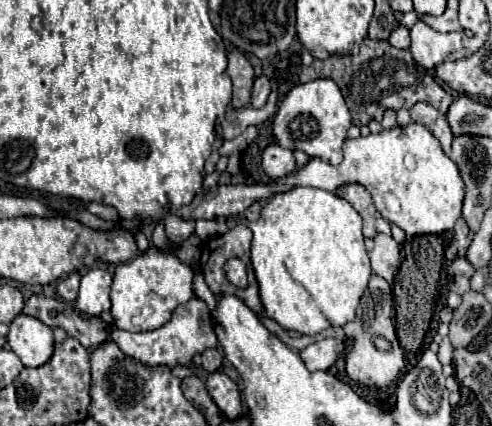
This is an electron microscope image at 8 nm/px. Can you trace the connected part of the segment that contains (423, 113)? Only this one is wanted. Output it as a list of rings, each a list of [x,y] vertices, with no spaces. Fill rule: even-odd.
[[[416,103],[410,109],[410,115],[412,115],[412,121],[426,125],[438,137],[444,153],[450,153],[450,145],[452,145],[454,137],[452,137],[452,131],[448,127],[448,121],[446,121],[444,113],[440,113],[436,107],[432,107],[428,103]]]

